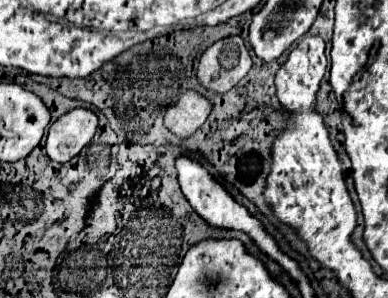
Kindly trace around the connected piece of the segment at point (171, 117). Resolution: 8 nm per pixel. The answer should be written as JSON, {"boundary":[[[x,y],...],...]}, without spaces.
{"boundary":[[[188,90],[174,106],[164,114],[164,126],[178,138],[190,138],[208,118],[210,102],[194,90]]]}

